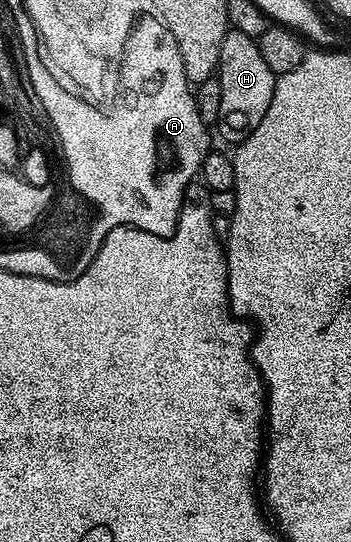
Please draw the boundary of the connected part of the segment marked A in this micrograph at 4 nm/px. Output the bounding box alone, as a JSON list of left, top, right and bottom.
[30,18,211,271]

